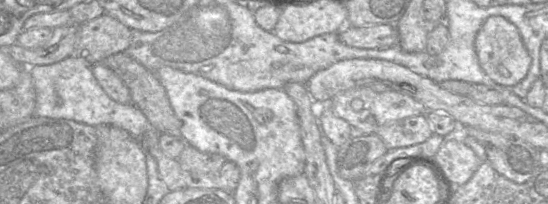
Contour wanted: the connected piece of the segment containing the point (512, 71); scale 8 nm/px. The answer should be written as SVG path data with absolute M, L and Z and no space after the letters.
M490 16L485 20L475 38L475 51L481 68L490 79L509 88L526 77L532 62L519 29L503 16Z

